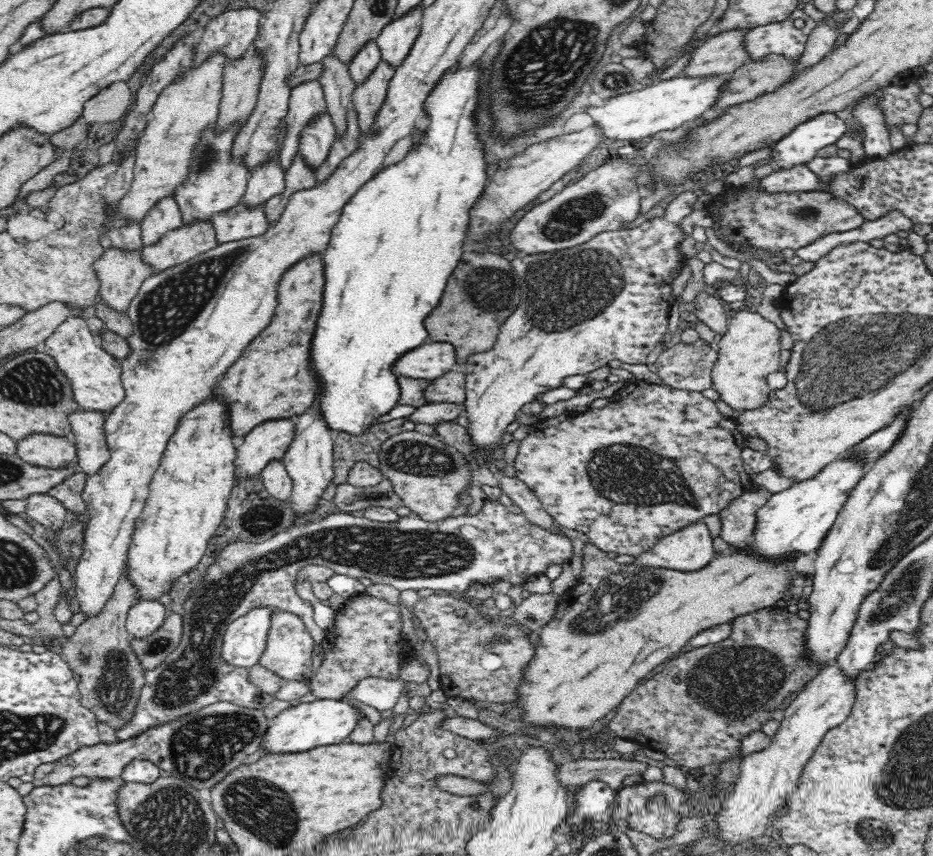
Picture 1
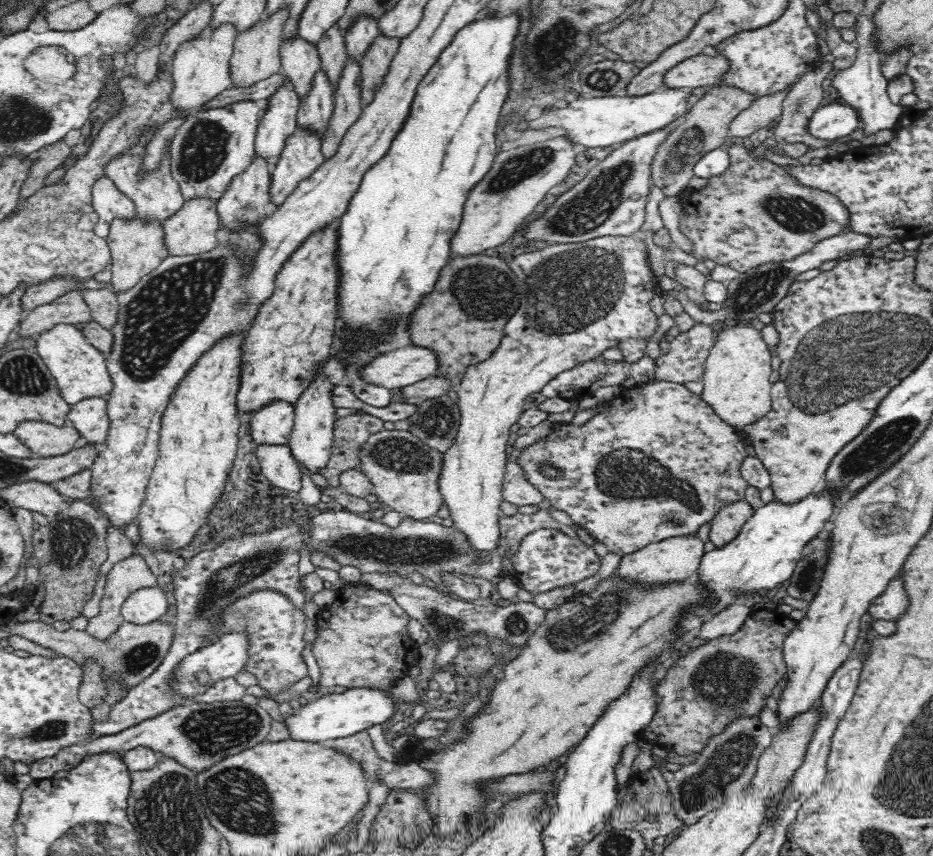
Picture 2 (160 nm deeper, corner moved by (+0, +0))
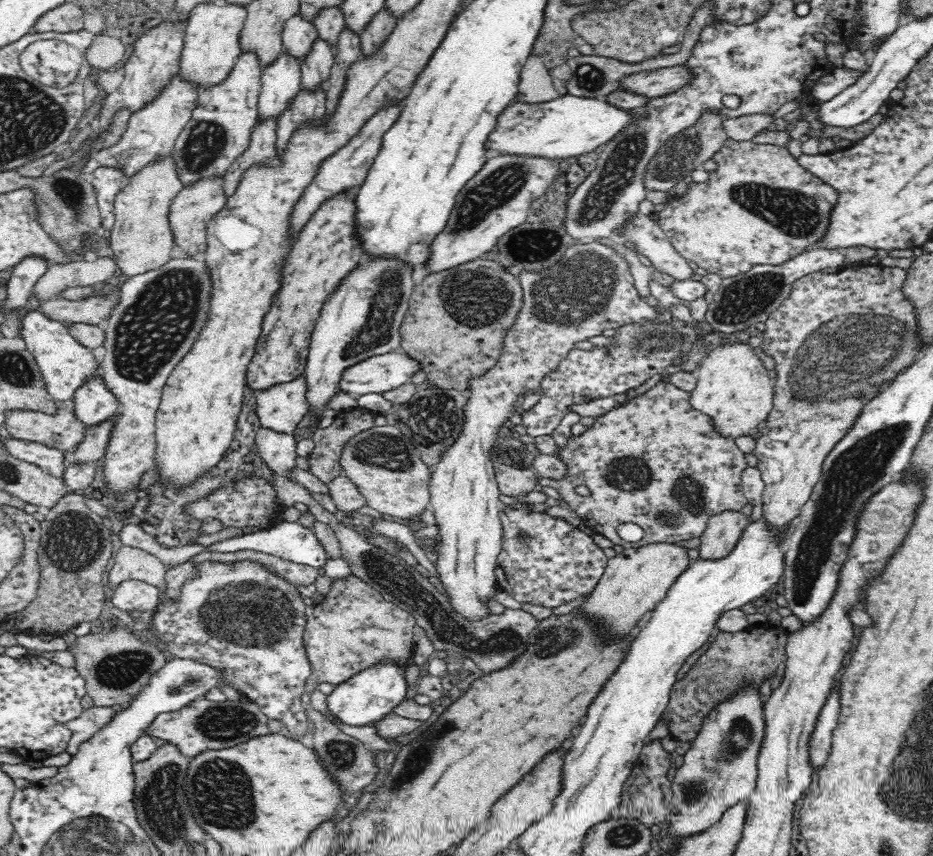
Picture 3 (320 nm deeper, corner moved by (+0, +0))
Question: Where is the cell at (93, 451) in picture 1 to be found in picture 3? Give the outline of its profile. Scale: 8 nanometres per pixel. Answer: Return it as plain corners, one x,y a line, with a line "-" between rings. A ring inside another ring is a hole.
99,366
88,380
84,380
84,384
76,388
72,398
73,411
84,424
88,425
100,424
100,421
104,422
120,411
118,399
111,393
98,370

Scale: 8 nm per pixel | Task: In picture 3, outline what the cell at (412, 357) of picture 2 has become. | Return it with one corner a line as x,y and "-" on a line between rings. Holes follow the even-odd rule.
394,351
379,354
344,370
336,392
354,398
368,393
381,394
410,382
418,371
420,365
410,356
394,354

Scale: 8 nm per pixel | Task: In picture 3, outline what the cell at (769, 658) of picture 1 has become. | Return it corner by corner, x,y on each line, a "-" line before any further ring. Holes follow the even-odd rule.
770,624
760,627
750,627
746,631
720,631
714,642
704,654
695,662
682,680
677,680
672,687
669,703
663,718
669,723
670,735
678,741
692,742
696,739
704,716
720,702
724,702
732,692
740,689
742,684
753,684
758,687
764,678
771,678
778,668
778,664
785,660
785,646
789,635
781,627
771,627

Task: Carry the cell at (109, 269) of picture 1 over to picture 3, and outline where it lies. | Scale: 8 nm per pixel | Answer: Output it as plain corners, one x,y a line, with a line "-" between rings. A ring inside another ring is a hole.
171,154
158,157
136,174
118,192
114,203
115,221
110,231
110,247
118,269
126,276
136,276
161,268
177,253
169,221
173,199
182,190
176,161

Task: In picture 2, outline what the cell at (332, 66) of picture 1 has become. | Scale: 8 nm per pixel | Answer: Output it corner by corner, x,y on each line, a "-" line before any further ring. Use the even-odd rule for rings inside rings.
338,22
324,32
317,48
321,59
321,67
327,72
331,85
335,88
336,80
340,77
340,72
344,70
348,56
344,32
338,27

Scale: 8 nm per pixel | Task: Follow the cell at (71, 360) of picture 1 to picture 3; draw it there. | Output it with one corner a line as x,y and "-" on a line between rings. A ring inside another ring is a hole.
39,309
29,310
21,318
19,335
26,343
26,349
32,354
40,374
44,377
44,386
48,394
56,400
72,400
76,388
88,380
99,366
89,348
80,344
60,321
48,318

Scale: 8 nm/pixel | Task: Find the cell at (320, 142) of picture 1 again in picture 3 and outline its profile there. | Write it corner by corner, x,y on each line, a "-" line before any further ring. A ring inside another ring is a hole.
318,36
312,44
312,49
306,54
305,60
301,63
301,88
314,90
320,84
326,85
330,68
335,62
335,50

